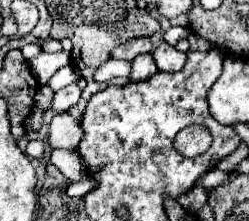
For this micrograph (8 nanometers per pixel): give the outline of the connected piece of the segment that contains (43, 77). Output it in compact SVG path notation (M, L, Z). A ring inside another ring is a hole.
M41 51L39 55L35 55L31 61L29 61L29 67L31 67L31 73L33 77L43 85L49 81L49 77L63 65L69 65L71 63L71 55L67 51L61 51L61 53L45 53Z

